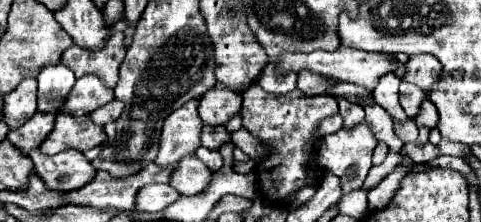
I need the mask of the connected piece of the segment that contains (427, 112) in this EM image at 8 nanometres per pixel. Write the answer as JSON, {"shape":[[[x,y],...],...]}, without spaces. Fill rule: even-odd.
{"shape":[[[425,100],[425,102],[421,104],[421,110],[419,110],[417,118],[415,118],[417,128],[429,128],[429,130],[431,130],[431,128],[437,128],[437,122],[439,122],[439,114],[437,114],[433,102]]]}

